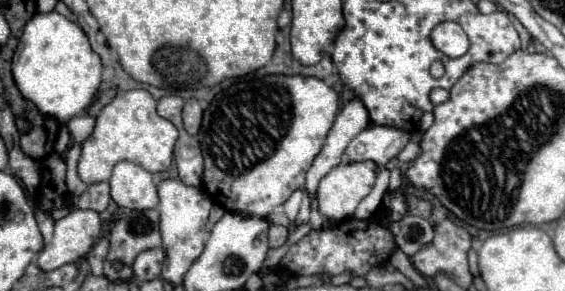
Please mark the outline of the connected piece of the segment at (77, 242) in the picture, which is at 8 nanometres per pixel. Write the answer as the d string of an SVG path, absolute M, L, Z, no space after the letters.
M75 209L67 217L55 221L55 233L37 259L43 271L53 271L87 255L101 231L101 219L95 211Z

